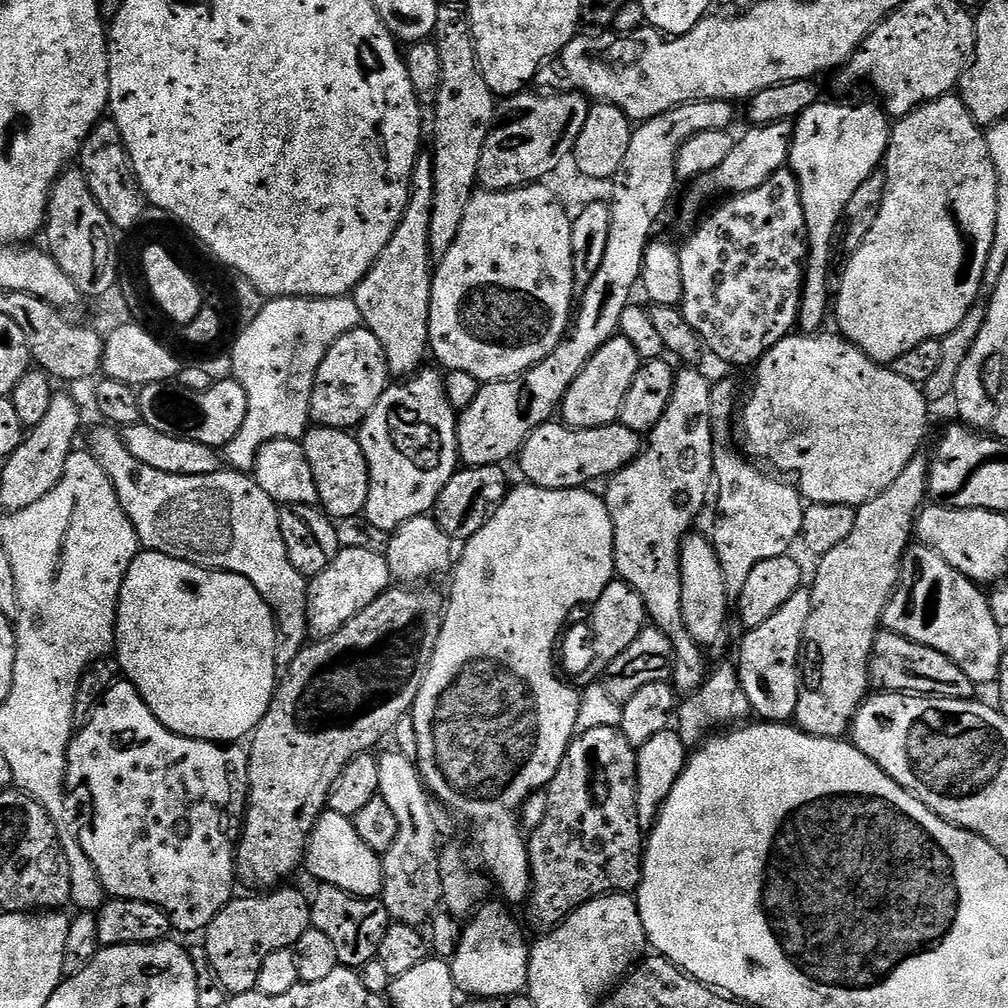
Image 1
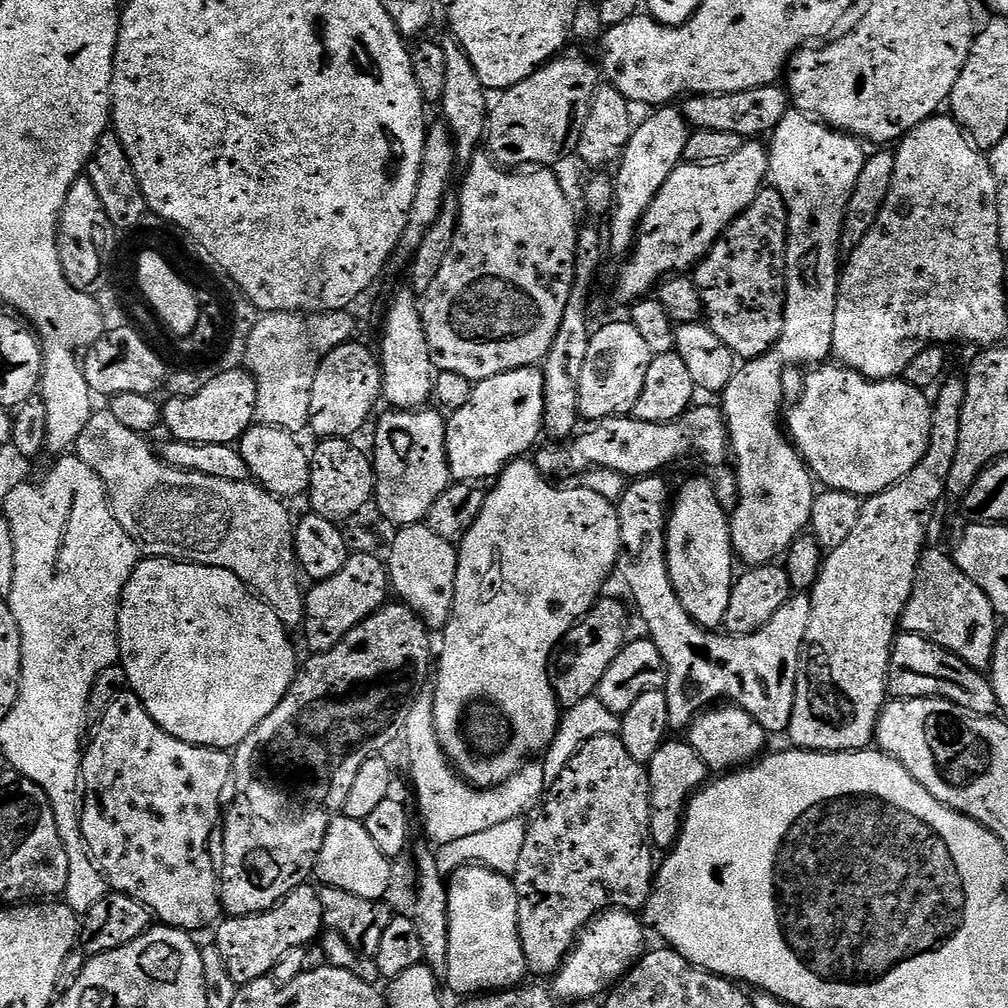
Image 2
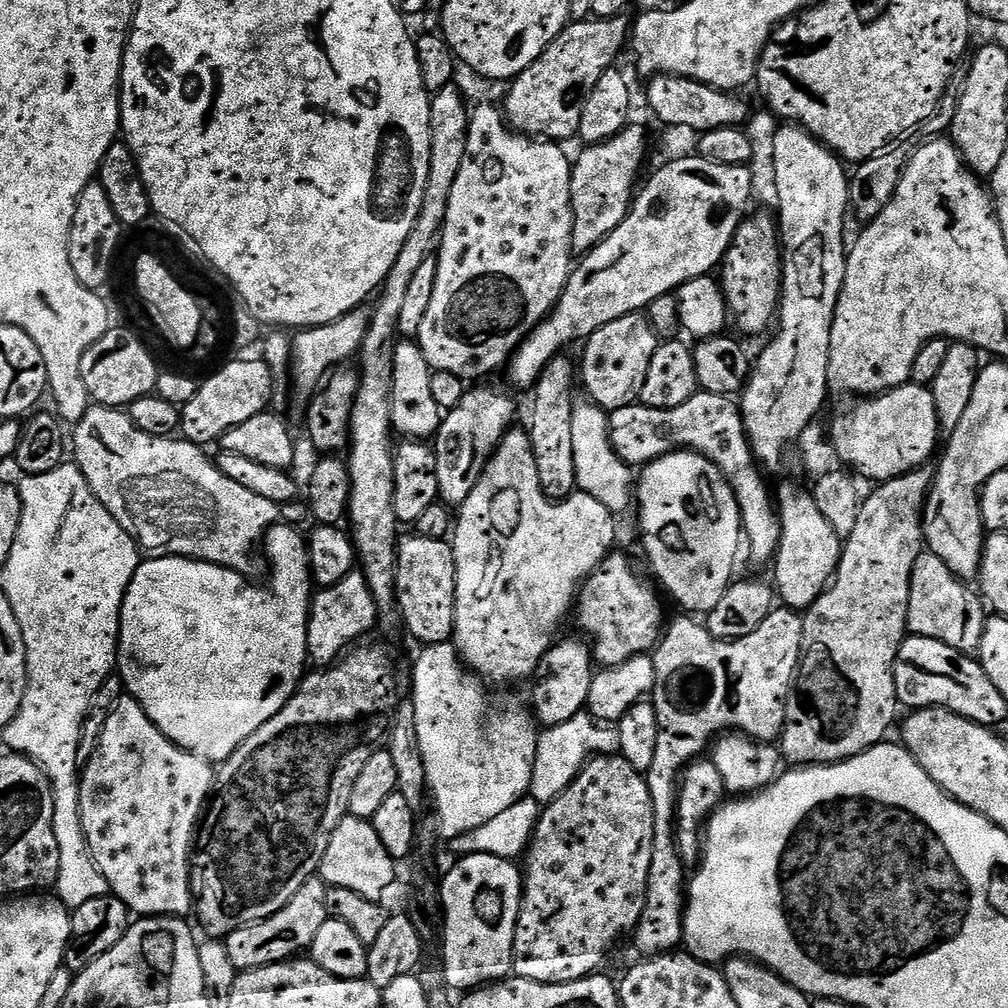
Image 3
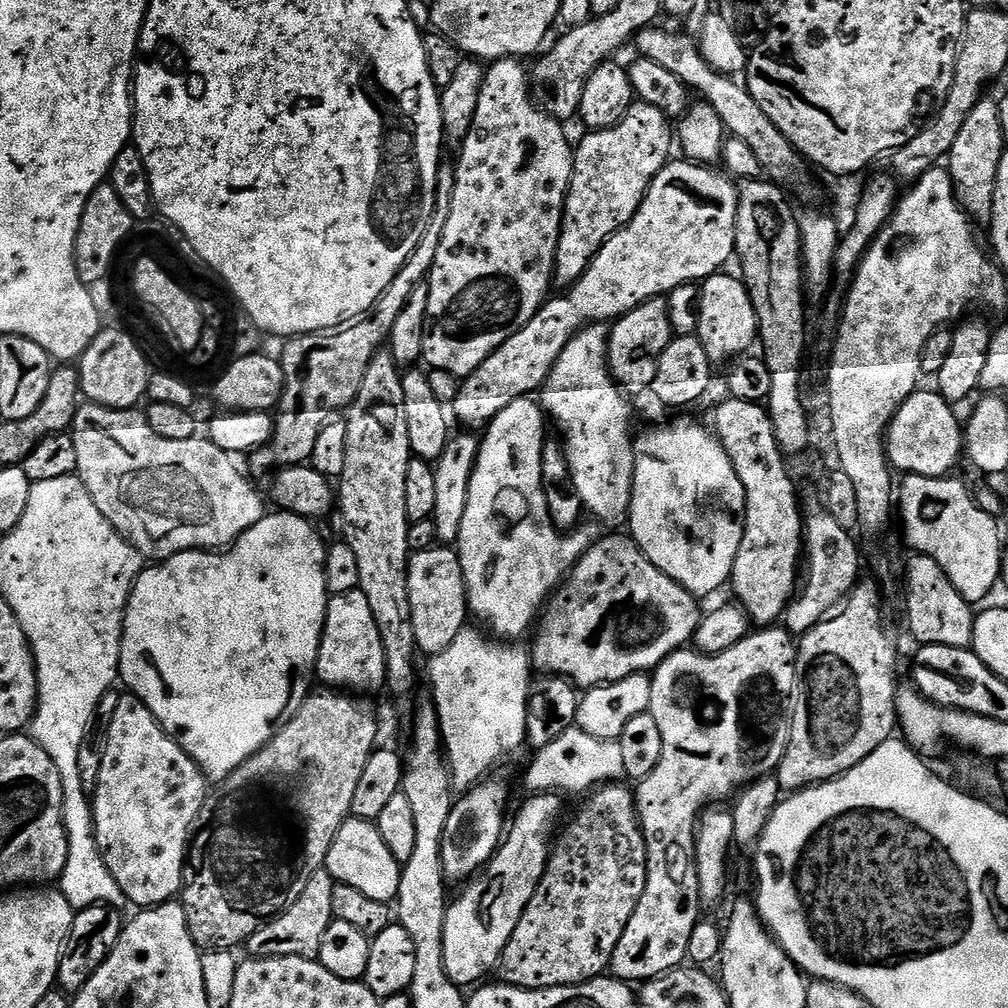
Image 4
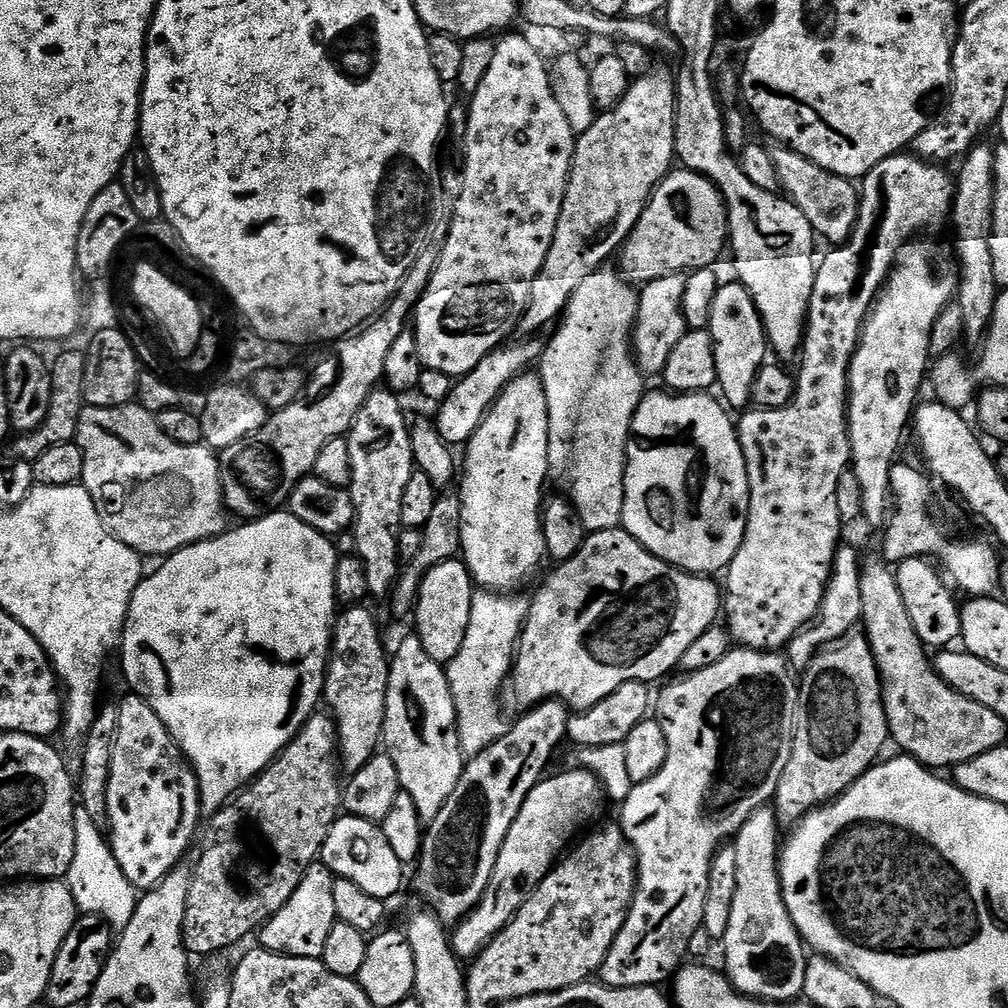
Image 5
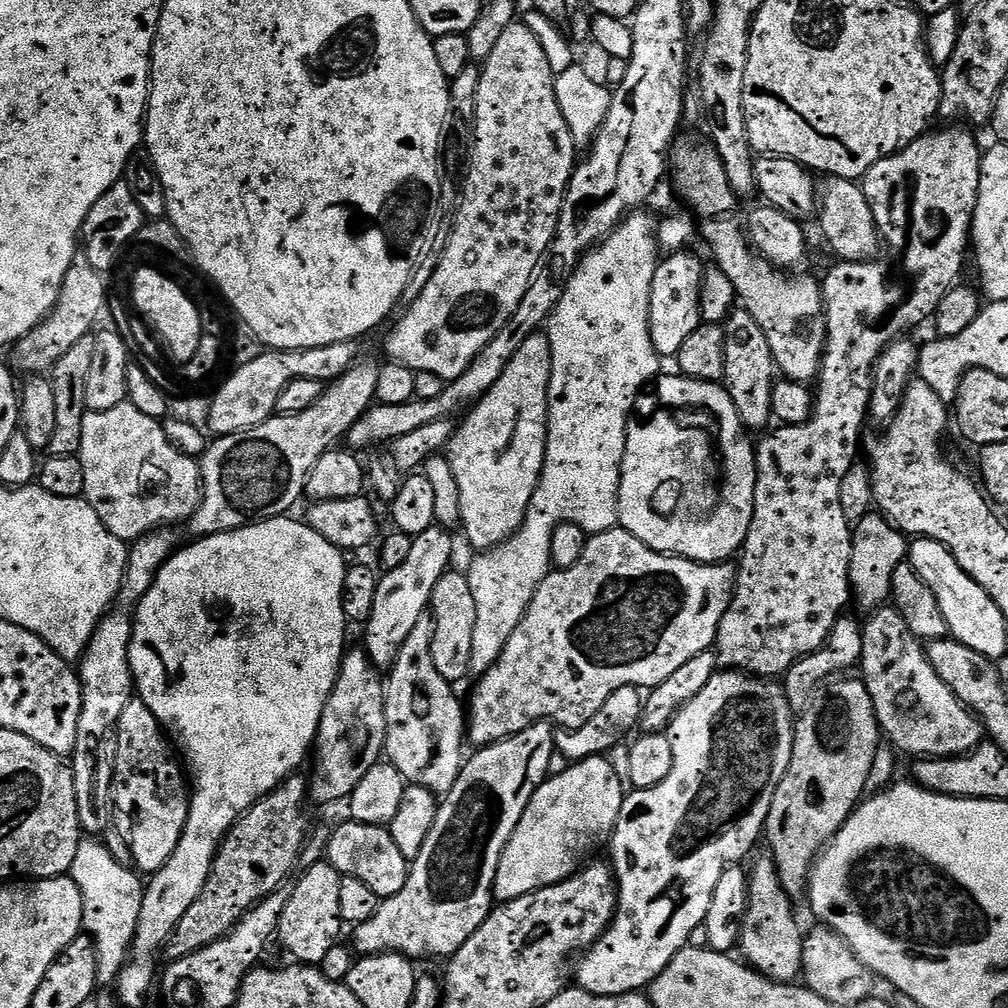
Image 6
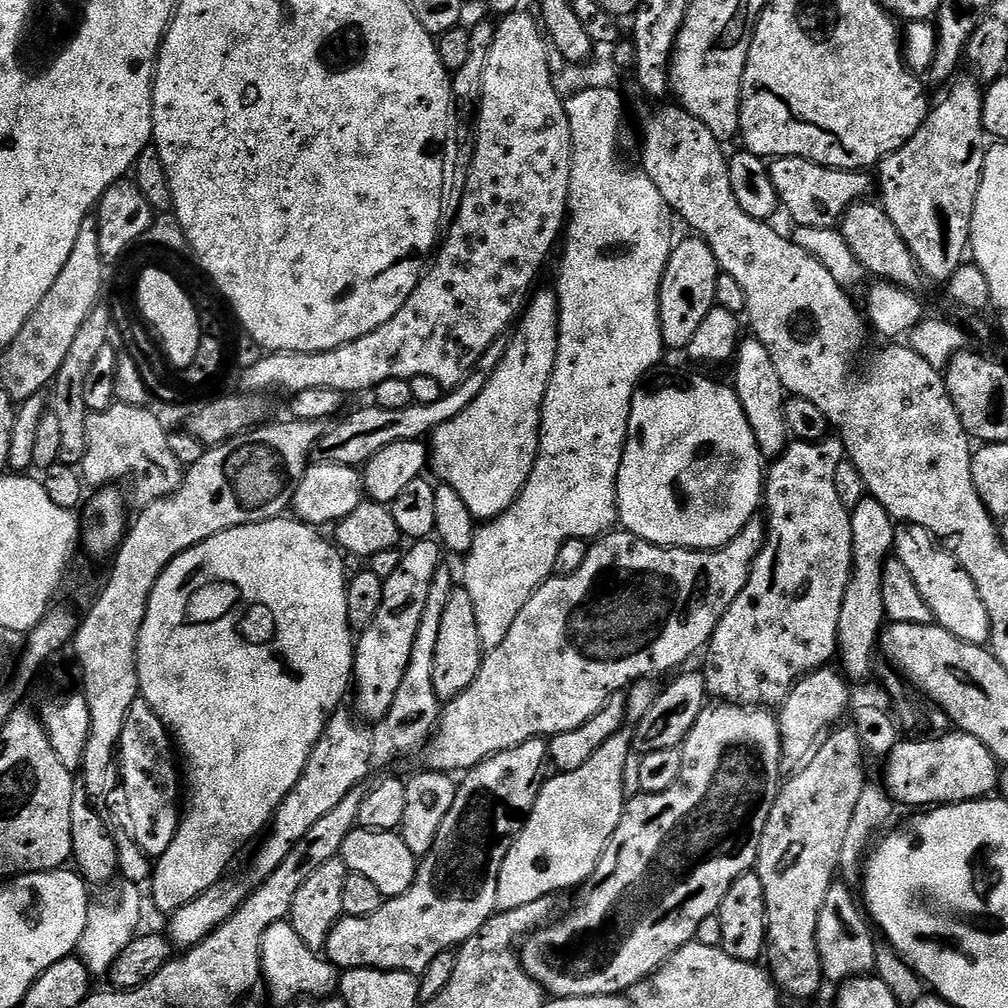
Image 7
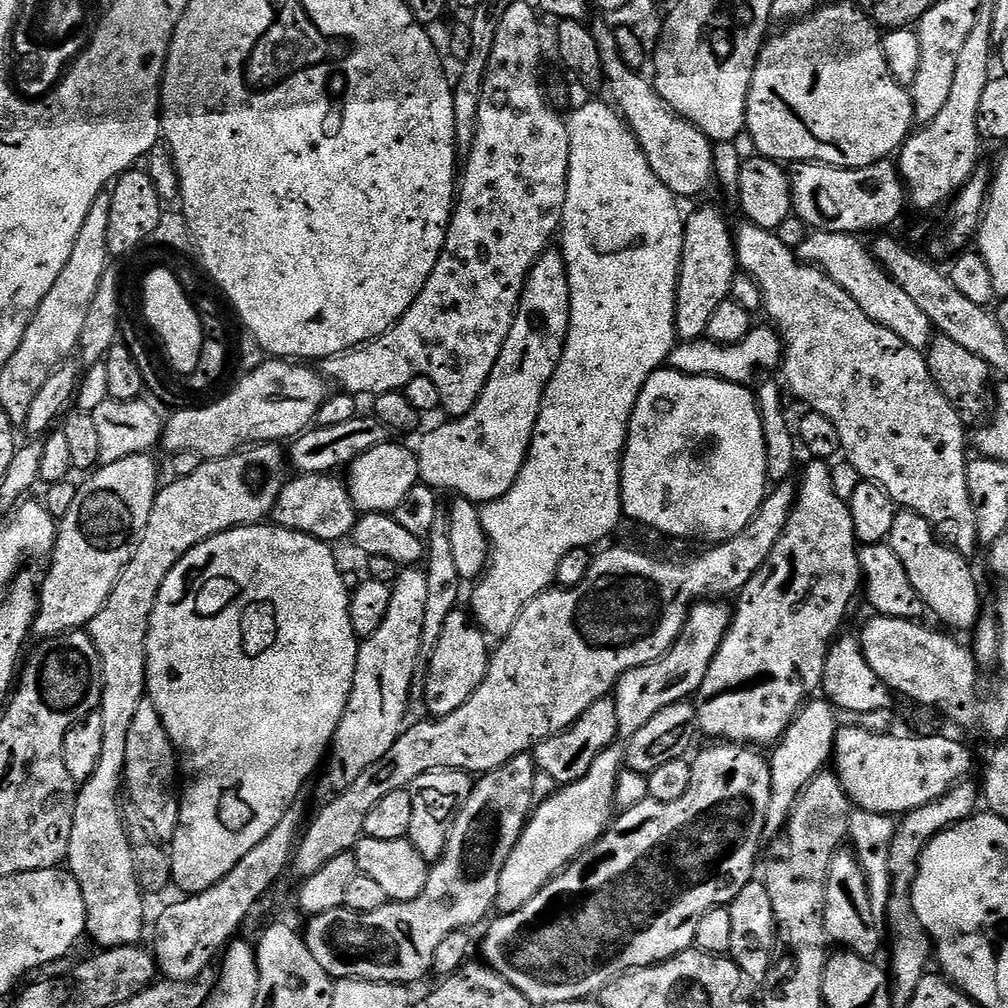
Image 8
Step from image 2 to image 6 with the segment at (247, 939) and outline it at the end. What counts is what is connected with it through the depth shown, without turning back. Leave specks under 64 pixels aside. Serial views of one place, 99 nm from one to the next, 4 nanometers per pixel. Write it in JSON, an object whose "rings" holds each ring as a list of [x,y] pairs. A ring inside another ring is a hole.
{"rings":[[[321,862],[304,868],[299,873],[300,881],[287,893],[286,910],[278,922],[275,939],[292,955],[293,961],[309,966],[323,965],[333,947],[340,939],[342,921],[340,915],[341,887],[340,871],[330,863]]]}

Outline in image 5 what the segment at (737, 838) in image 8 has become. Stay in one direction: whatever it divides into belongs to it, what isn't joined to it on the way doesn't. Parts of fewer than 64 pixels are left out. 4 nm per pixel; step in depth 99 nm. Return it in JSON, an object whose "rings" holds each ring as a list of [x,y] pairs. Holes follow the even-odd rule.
{"rings":[[[736,646],[726,654],[726,658],[722,658],[722,662],[714,662],[714,666],[706,666],[706,670],[681,675],[681,680],[676,680],[673,684],[665,683],[663,685],[663,687],[665,686],[664,693],[658,696],[658,708],[660,704],[658,719],[668,739],[666,762],[662,766],[662,770],[658,770],[658,774],[654,774],[654,778],[650,778],[641,784],[633,784],[630,794],[619,805],[619,827],[622,829],[624,837],[631,842],[632,849],[636,851],[636,893],[632,899],[626,922],[622,926],[622,930],[618,930],[618,938],[614,938],[614,942],[604,959],[604,964],[598,973],[599,979],[608,987],[642,988],[645,986],[660,986],[663,985],[662,982],[668,975],[669,979],[685,963],[684,955],[687,954],[692,939],[695,938],[696,932],[698,936],[704,923],[706,890],[710,882],[712,860],[721,848],[736,837],[738,830],[742,830],[746,818],[750,818],[750,814],[754,814],[759,808],[765,807],[775,797],[778,782],[786,770],[786,762],[790,762],[792,743],[796,733],[796,711],[798,710],[798,698],[800,697],[797,677],[795,675],[792,677],[792,675],[794,675],[793,669],[780,652],[761,652],[755,648]]]}

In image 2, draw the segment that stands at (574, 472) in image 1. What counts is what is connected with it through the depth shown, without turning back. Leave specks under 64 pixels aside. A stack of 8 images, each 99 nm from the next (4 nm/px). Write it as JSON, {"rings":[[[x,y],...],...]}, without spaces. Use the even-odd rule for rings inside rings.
{"rings":[[[699,404],[682,413],[677,420],[665,424],[642,422],[635,420],[632,415],[602,418],[589,427],[592,428],[589,432],[581,431],[573,435],[563,445],[564,452],[559,452],[556,449],[559,447],[555,443],[545,443],[545,448],[541,447],[535,453],[536,469],[549,478],[556,478],[559,472],[583,474],[589,472],[591,468],[605,468],[614,470],[625,478],[639,478],[657,475],[667,464],[679,456],[688,456],[691,452],[701,456],[708,464],[720,464],[723,460],[727,461],[730,456],[728,427],[724,421],[723,411],[717,405],[715,408],[712,404]]]}

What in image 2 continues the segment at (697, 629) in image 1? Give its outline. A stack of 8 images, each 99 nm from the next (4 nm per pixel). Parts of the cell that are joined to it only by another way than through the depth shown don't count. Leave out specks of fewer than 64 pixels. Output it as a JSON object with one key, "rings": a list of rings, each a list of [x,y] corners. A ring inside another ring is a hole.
{"rings":[[[688,480],[680,488],[680,493],[675,493],[674,503],[668,513],[668,527],[664,538],[664,551],[668,554],[668,573],[672,579],[672,589],[676,597],[682,602],[686,614],[701,628],[716,630],[721,627],[726,618],[726,605],[730,603],[730,594],[734,583],[732,572],[732,530],[730,516],[720,505],[716,492],[708,480]]]}

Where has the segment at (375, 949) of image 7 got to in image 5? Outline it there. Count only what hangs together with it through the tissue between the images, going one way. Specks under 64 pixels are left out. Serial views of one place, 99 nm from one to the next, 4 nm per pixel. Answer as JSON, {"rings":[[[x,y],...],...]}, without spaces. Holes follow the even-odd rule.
{"rings":[[[543,700],[535,708],[525,711],[521,715],[524,717],[517,724],[515,721],[508,732],[498,738],[498,742],[486,746],[486,750],[465,763],[462,778],[454,794],[450,794],[450,802],[446,802],[446,806],[442,806],[442,814],[438,814],[438,818],[434,818],[427,825],[418,861],[420,892],[433,904],[431,907],[438,913],[441,924],[459,924],[480,904],[482,894],[494,874],[502,842],[506,842],[506,834],[510,834],[510,826],[514,826],[514,818],[518,818],[522,802],[526,802],[530,790],[534,790],[534,786],[540,783],[549,771],[548,763],[552,760],[552,751],[560,743],[565,743],[569,715],[568,705],[561,700]]]}

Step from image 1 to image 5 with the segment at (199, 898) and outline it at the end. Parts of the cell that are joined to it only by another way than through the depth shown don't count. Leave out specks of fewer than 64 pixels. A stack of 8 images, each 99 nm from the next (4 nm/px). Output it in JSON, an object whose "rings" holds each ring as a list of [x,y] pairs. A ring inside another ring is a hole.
{"rings":[[[128,694],[124,701],[119,701],[117,712],[117,732],[106,790],[110,843],[114,858],[118,858],[118,866],[122,866],[122,874],[126,874],[126,878],[130,878],[130,882],[138,890],[147,890],[161,884],[183,861],[180,859],[183,858],[184,851],[191,844],[193,847],[194,837],[197,835],[196,823],[202,817],[200,787],[184,751],[166,730],[166,726],[162,726],[162,718],[158,718],[158,714],[150,710],[145,700],[135,694]]]}

